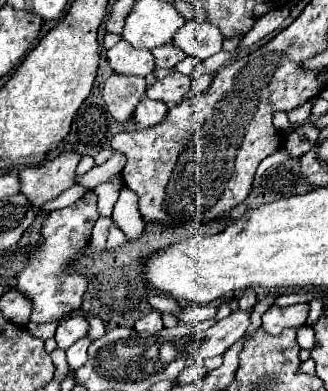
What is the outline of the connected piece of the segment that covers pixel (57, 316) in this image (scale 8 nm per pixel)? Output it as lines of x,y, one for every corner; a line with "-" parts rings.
93,190
87,192
85,198
67,206
63,210
55,210
43,222
43,244
33,252
27,268
17,278
17,290
25,294
31,302
31,322
63,322
81,306
81,298
87,290
87,276
73,272
67,268
71,260
77,258
79,248
85,246
91,238
91,230
99,218
97,212
97,194

